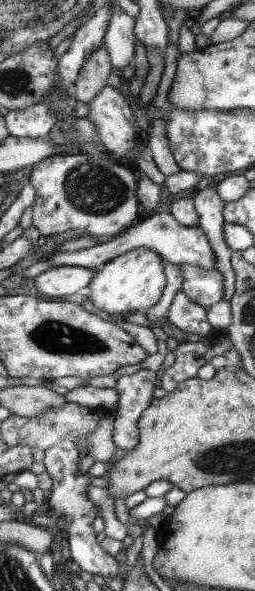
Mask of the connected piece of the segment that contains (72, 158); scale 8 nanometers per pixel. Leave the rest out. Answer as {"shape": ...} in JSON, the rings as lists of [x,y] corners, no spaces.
{"shape":[[[71,152],[56,154],[31,167],[27,180],[36,188],[38,201],[32,208],[32,227],[38,228],[42,236],[62,234],[68,230],[80,230],[84,235],[96,236],[99,240],[113,238],[128,229],[140,214],[140,205],[136,198],[136,185],[139,173],[124,167],[110,156]]]}

